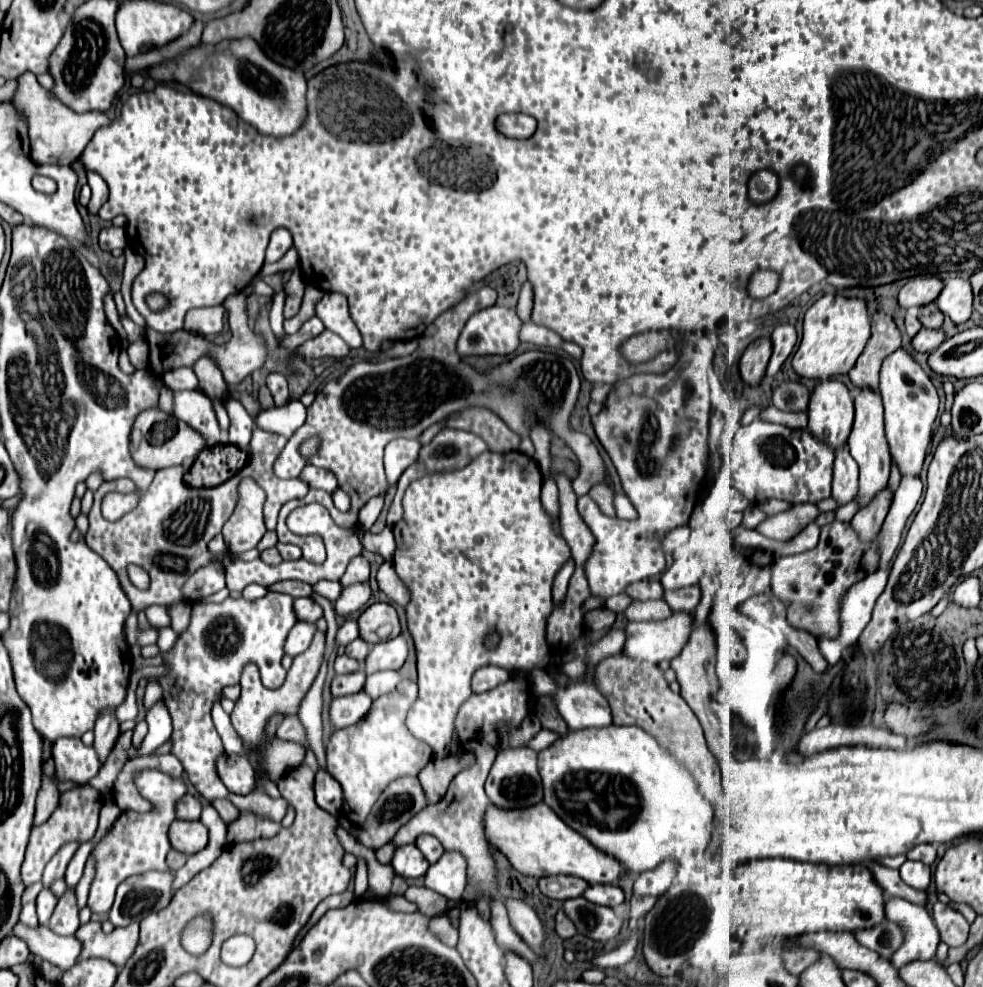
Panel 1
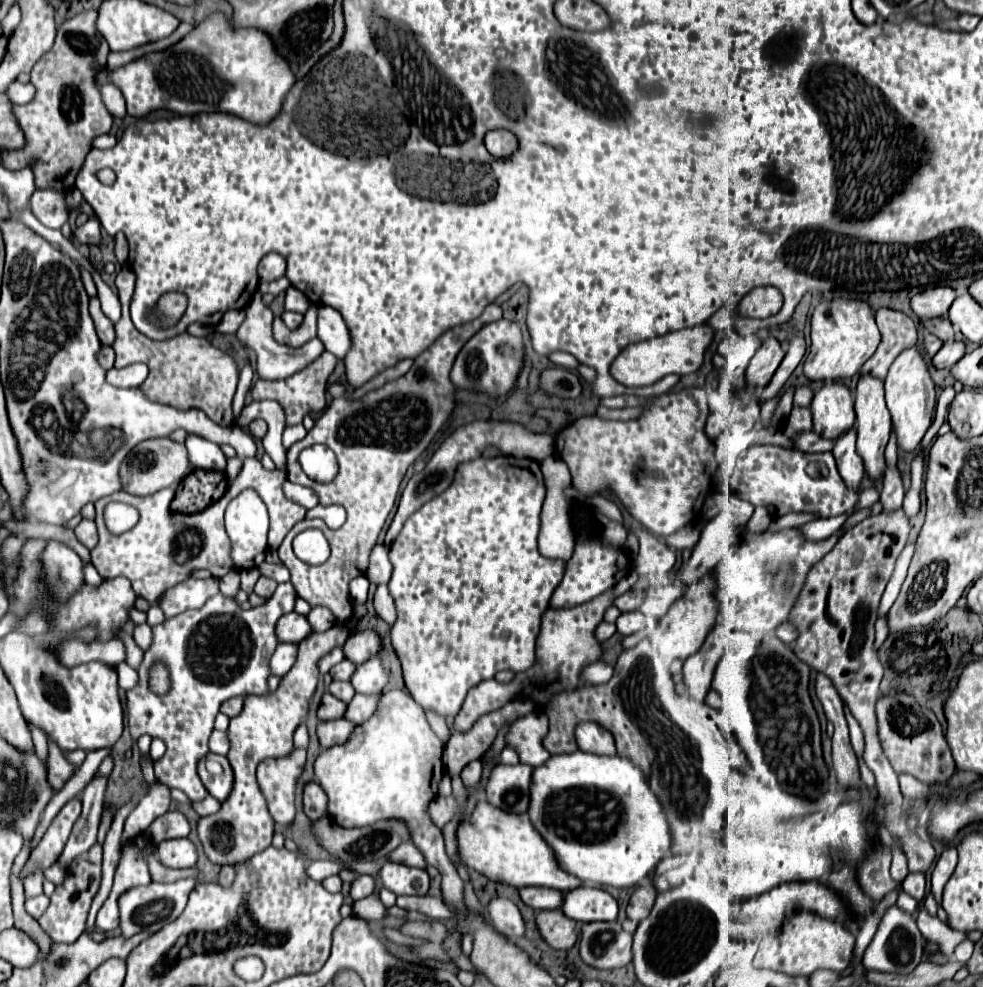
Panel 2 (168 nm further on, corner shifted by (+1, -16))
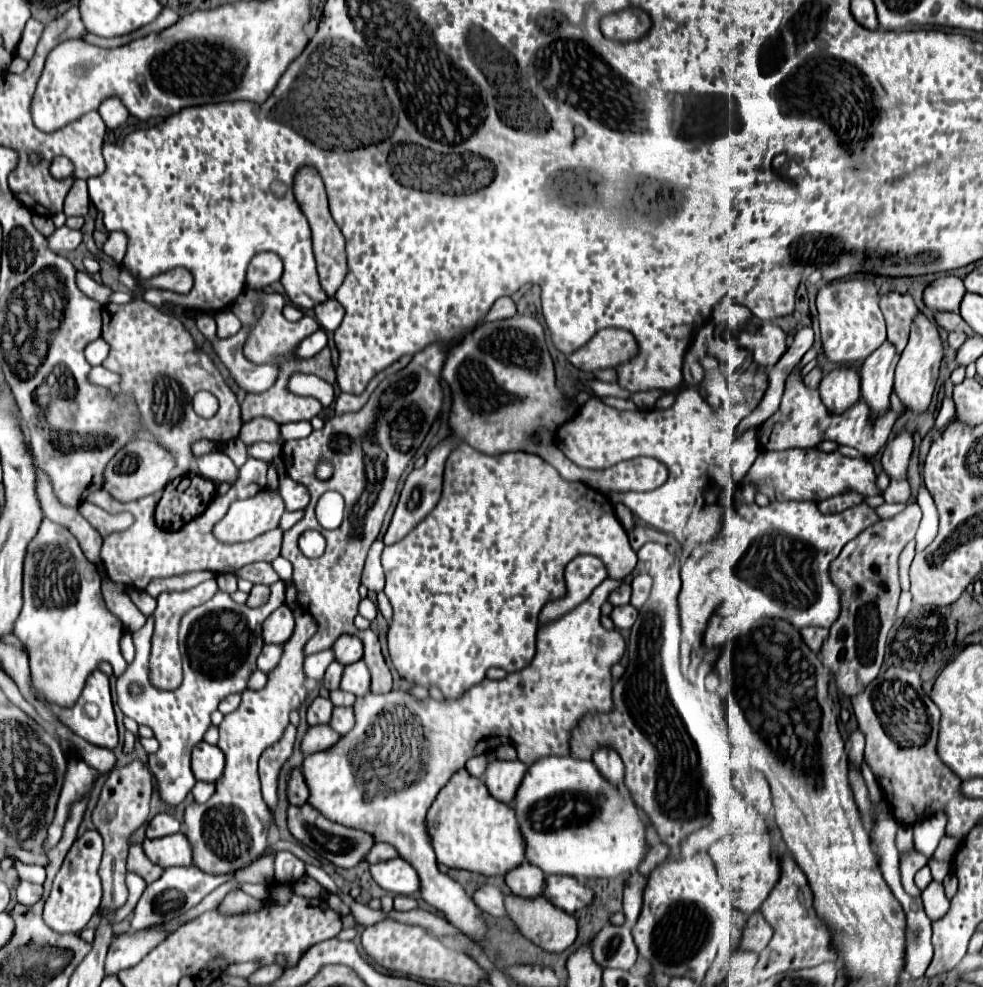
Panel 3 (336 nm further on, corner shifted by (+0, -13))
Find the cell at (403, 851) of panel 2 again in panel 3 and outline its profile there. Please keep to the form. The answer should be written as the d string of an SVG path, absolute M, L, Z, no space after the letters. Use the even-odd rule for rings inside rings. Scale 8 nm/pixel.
M375 843L371 847L371 853L367 853L365 861L369 865L373 865L373 863L381 863L381 861L387 861L387 859L393 859L393 857L399 857L399 855L397 855L397 851L391 845L387 845L387 843Z

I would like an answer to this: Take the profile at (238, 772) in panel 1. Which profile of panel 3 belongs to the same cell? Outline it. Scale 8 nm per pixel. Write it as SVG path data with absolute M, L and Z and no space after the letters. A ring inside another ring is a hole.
M201 741L195 745L195 753L191 753L191 769L195 773L195 779L199 781L211 781L215 783L225 767L225 755L219 747L209 745Z

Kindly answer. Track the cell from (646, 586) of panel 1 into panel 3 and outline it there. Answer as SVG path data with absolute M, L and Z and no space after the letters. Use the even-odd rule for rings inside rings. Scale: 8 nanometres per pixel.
M621 583L615 591L611 591L611 595L609 595L607 601L611 605L627 605L629 599L631 599L631 585L629 583Z

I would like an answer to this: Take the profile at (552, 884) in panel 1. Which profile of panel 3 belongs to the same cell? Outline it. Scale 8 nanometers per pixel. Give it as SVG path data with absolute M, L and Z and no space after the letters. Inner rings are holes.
M521 865L519 869L511 869L505 877L507 887L521 897L539 897L545 887L545 873L535 865Z

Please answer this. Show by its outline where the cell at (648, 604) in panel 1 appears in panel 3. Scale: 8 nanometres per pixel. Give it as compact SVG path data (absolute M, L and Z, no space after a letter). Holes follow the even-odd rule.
M623 605L623 607L613 607L611 619L617 629L631 629L631 625L637 619L637 609L633 605Z

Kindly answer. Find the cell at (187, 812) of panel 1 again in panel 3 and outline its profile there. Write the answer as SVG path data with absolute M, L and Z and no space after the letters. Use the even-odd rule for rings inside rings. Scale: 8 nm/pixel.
M159 813L159 815L155 815L149 821L149 825L147 825L147 837L149 839L157 839L157 837L173 835L173 833L179 833L179 827L181 827L181 823L173 815Z

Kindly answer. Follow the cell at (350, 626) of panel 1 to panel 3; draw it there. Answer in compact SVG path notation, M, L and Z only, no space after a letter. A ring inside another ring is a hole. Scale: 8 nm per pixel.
M327 649L327 651L319 651L319 653L315 653L315 655L305 657L305 663L303 663L305 677L315 679L315 681L321 681L325 669L329 667L329 663L331 663L333 659L335 659L335 657L333 657L333 651L331 651L331 649Z

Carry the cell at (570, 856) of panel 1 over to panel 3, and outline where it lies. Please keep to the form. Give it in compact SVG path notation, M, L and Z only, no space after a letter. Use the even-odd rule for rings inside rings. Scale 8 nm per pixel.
M465 769L451 777L427 811L427 835L431 837L437 861L447 867L483 875L505 875L509 869L527 861L515 811L495 801L485 783Z

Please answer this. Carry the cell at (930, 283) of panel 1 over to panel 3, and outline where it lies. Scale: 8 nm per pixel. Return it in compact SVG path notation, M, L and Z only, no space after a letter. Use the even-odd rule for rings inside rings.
M943 273L925 289L925 305L937 311L959 311L965 295L963 279L953 273Z

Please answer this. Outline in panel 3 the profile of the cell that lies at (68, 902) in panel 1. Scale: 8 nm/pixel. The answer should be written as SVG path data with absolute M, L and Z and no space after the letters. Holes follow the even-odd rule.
M95 829L85 831L83 835L79 835L75 839L75 845L69 849L69 853L63 861L63 867L59 869L59 873L53 881L53 889L51 889L51 895L49 895L49 899L45 903L45 911L43 911L43 919L53 931L81 933L81 929L87 925L87 921L99 909L101 895L103 895L101 879L97 875L101 855L103 855L103 839Z

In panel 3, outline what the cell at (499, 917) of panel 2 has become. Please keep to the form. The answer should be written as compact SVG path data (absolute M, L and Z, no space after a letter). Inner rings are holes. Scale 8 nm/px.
M481 885L473 893L475 905L483 909L483 913L489 913L493 917L505 917L505 905L503 905L503 893L495 885Z

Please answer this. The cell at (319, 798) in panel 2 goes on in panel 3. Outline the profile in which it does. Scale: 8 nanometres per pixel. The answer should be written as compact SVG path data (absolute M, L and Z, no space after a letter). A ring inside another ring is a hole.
M293 769L289 775L289 781L287 781L287 799L291 805L305 805L307 797L309 797L309 793L307 793L305 779L299 769Z

